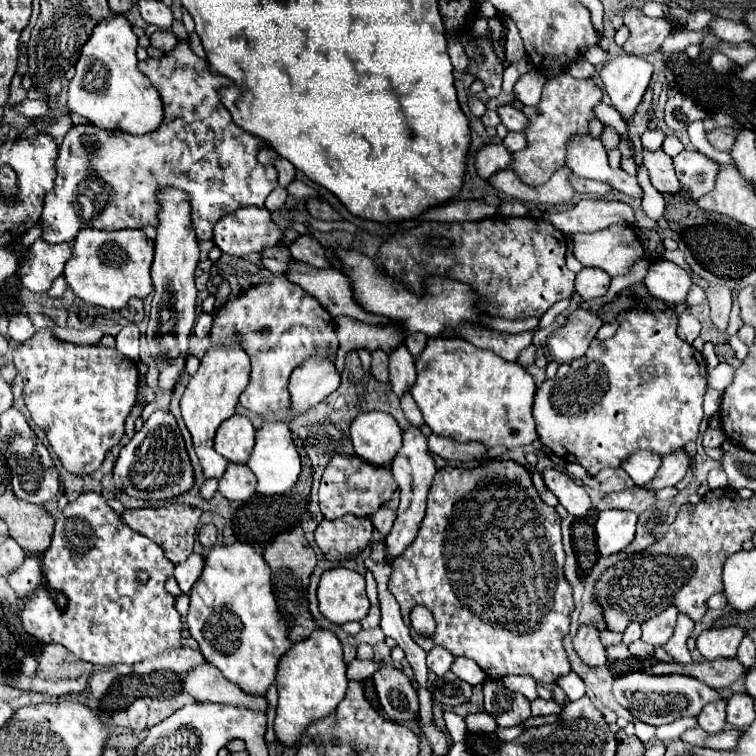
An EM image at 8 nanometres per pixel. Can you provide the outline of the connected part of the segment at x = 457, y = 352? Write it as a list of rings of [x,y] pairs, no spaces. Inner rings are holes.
[[[430,337],[416,359],[418,379],[410,389],[432,433],[454,441],[480,441],[486,447],[528,445],[538,435],[532,419],[534,379],[518,363],[508,363],[460,337]]]

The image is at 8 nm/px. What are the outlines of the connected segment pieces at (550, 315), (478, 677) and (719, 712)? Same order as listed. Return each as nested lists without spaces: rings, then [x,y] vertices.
[[[558,301],[558,303],[554,303],[542,317],[540,317],[540,323],[538,323],[538,329],[542,329],[542,327],[550,327],[554,321],[556,321],[556,317],[564,311],[564,309],[568,309],[568,301]]]
[[[456,657],[450,671],[456,673],[456,677],[460,677],[462,681],[466,681],[470,685],[478,685],[478,683],[482,683],[486,679],[484,671],[476,665],[476,661],[472,661],[468,657]]]
[[[726,699],[706,705],[698,715],[698,725],[710,735],[720,733],[726,725]]]

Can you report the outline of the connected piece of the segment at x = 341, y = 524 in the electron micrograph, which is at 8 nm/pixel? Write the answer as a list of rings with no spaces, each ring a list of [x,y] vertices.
[[[344,515],[340,519],[322,519],[316,527],[316,543],[328,561],[356,557],[372,539],[370,517]]]

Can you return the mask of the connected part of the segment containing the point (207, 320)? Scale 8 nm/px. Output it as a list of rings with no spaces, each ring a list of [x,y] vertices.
[[[200,313],[198,315],[198,321],[196,321],[196,327],[194,327],[194,333],[196,333],[196,337],[204,337],[204,335],[208,335],[210,333],[210,327],[212,327],[212,315],[210,313]]]

